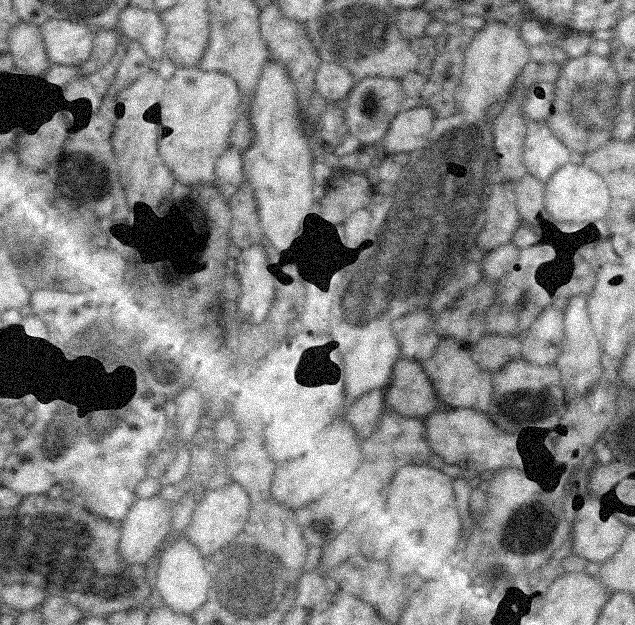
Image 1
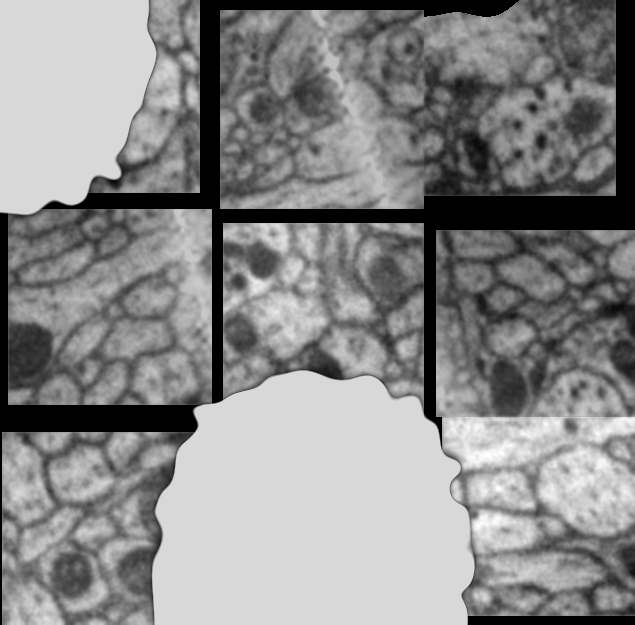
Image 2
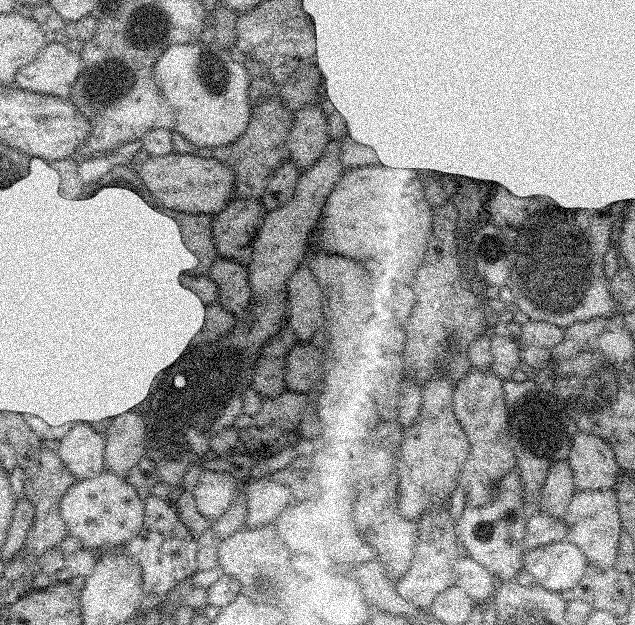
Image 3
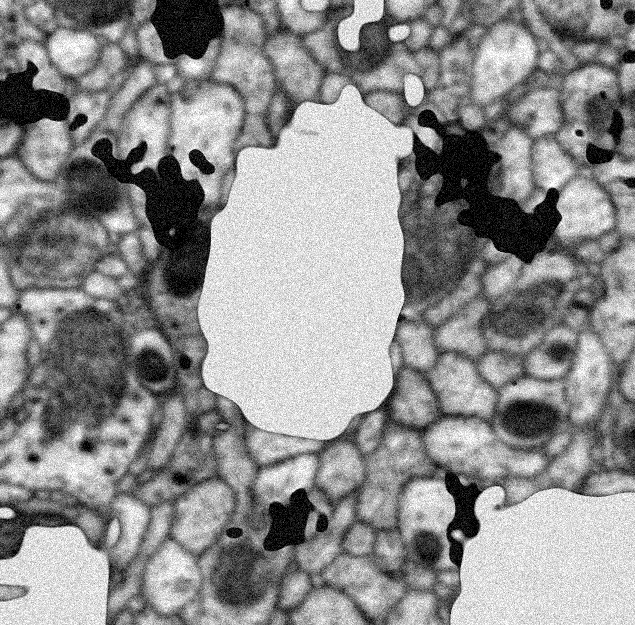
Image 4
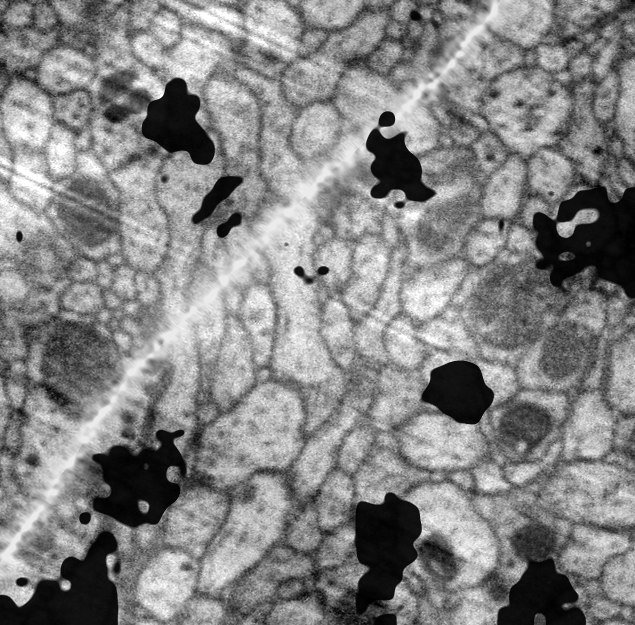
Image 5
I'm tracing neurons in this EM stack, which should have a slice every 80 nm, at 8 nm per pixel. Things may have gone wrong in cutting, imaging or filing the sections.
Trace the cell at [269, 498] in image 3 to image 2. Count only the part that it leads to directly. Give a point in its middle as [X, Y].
[476, 278]

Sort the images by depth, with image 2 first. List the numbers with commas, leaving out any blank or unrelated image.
2, 5, 3, 4, 1

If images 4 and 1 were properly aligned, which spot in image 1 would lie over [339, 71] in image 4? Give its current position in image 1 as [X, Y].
[329, 63]

